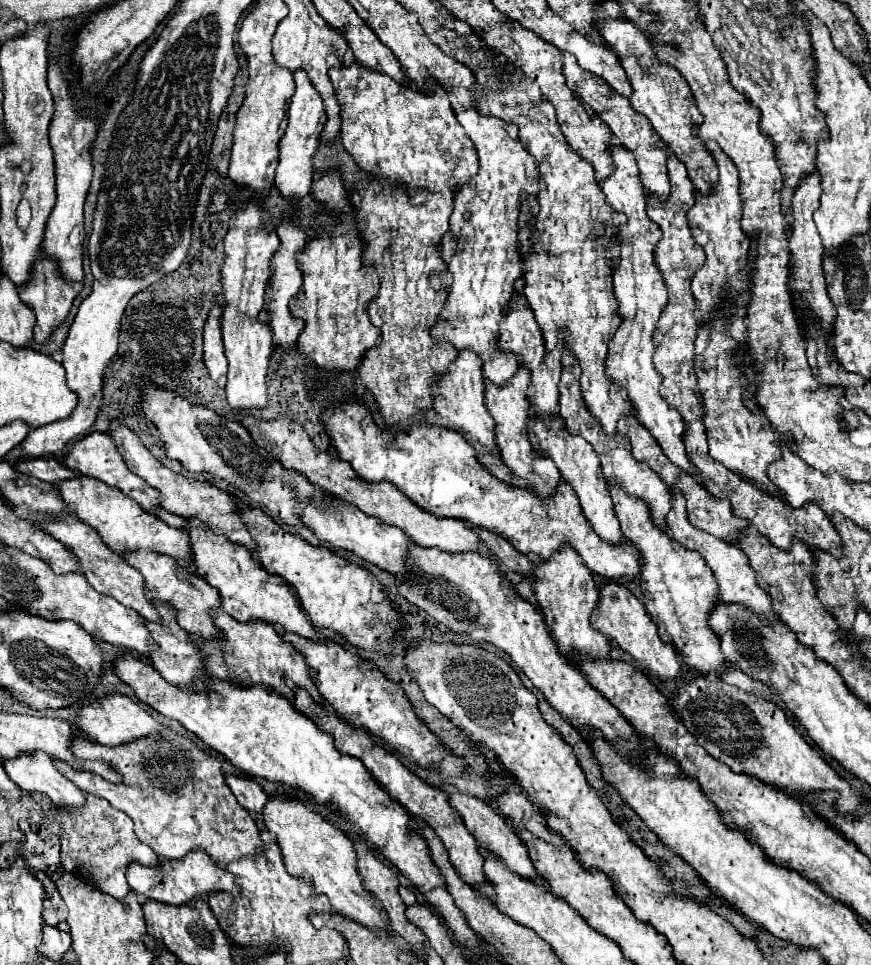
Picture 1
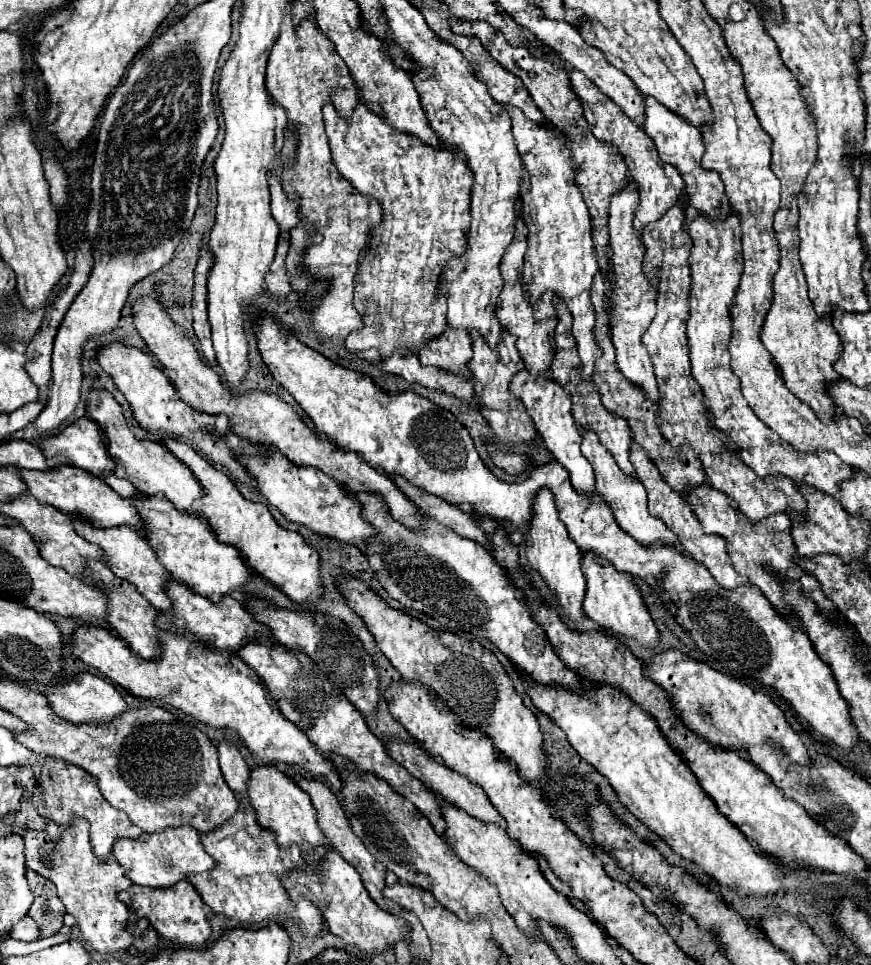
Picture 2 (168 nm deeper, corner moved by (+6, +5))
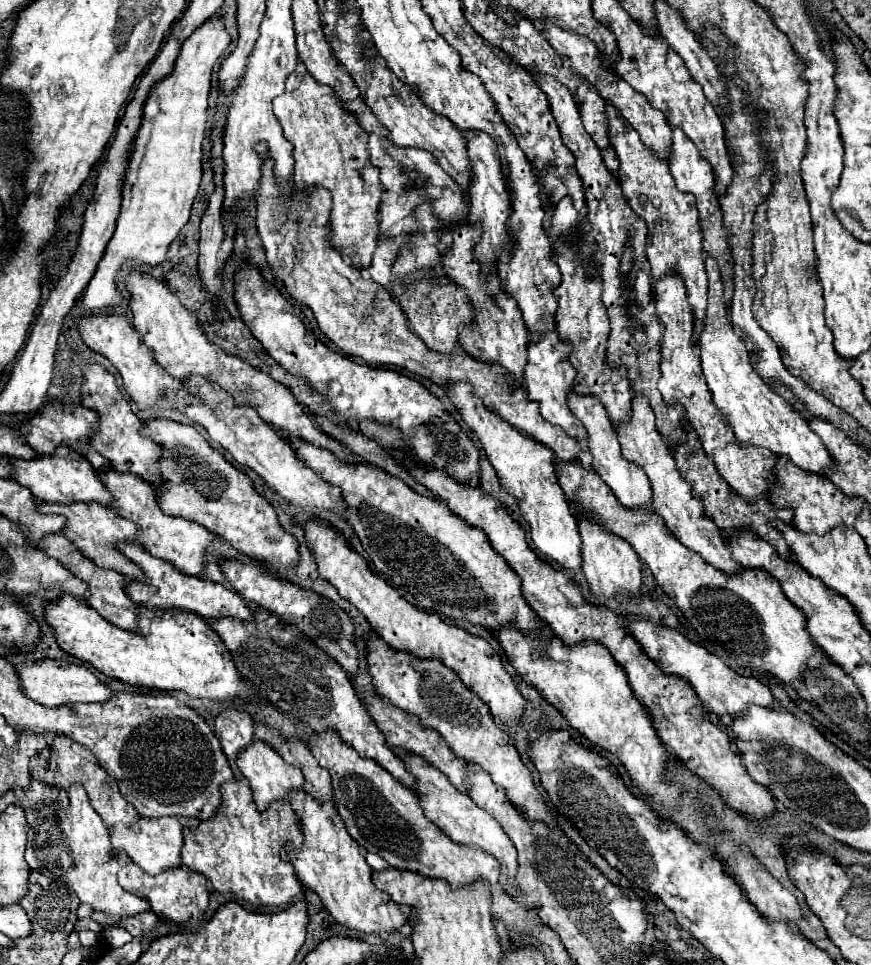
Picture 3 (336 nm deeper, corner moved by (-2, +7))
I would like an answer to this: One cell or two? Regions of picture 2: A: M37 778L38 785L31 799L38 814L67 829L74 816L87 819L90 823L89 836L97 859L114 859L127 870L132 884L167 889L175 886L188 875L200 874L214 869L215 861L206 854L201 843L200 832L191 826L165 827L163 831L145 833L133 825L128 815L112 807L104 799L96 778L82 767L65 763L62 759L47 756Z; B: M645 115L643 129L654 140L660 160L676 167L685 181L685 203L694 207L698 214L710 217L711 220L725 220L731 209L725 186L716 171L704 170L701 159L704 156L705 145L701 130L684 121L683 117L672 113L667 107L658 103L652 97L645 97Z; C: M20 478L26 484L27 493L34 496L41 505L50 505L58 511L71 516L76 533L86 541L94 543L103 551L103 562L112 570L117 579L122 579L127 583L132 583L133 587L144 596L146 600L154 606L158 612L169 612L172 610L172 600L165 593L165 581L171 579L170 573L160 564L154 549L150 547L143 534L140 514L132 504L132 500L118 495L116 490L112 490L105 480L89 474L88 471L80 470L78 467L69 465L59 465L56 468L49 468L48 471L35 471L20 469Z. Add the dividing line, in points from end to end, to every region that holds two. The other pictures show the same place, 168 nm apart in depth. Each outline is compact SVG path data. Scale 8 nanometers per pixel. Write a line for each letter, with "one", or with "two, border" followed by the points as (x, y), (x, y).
A: two, border (142, 833), (135, 838), (119, 838), (112, 846), (112, 858)
B: one
C: two, border (72, 517), (77, 515), (97, 526), (103, 527), (126, 524), (141, 533)

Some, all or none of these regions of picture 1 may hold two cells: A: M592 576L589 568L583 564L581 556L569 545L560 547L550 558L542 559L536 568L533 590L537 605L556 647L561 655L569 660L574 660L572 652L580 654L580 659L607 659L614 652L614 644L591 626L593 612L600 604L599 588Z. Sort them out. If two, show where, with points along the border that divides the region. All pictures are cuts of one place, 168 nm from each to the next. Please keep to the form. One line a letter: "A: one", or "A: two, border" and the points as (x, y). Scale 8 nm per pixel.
A: one

